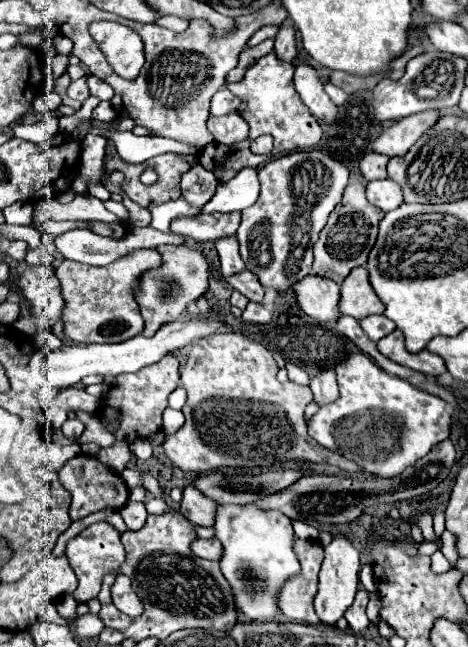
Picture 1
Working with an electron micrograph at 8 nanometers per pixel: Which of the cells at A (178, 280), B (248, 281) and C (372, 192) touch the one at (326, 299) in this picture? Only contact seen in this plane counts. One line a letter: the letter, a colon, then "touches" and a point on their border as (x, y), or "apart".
A: apart
B: apart
C: apart

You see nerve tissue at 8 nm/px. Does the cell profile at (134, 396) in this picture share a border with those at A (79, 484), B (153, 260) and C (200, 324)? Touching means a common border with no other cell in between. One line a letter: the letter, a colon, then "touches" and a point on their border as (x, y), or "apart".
A: touches (107, 466)
B: apart
C: touches (147, 365)

